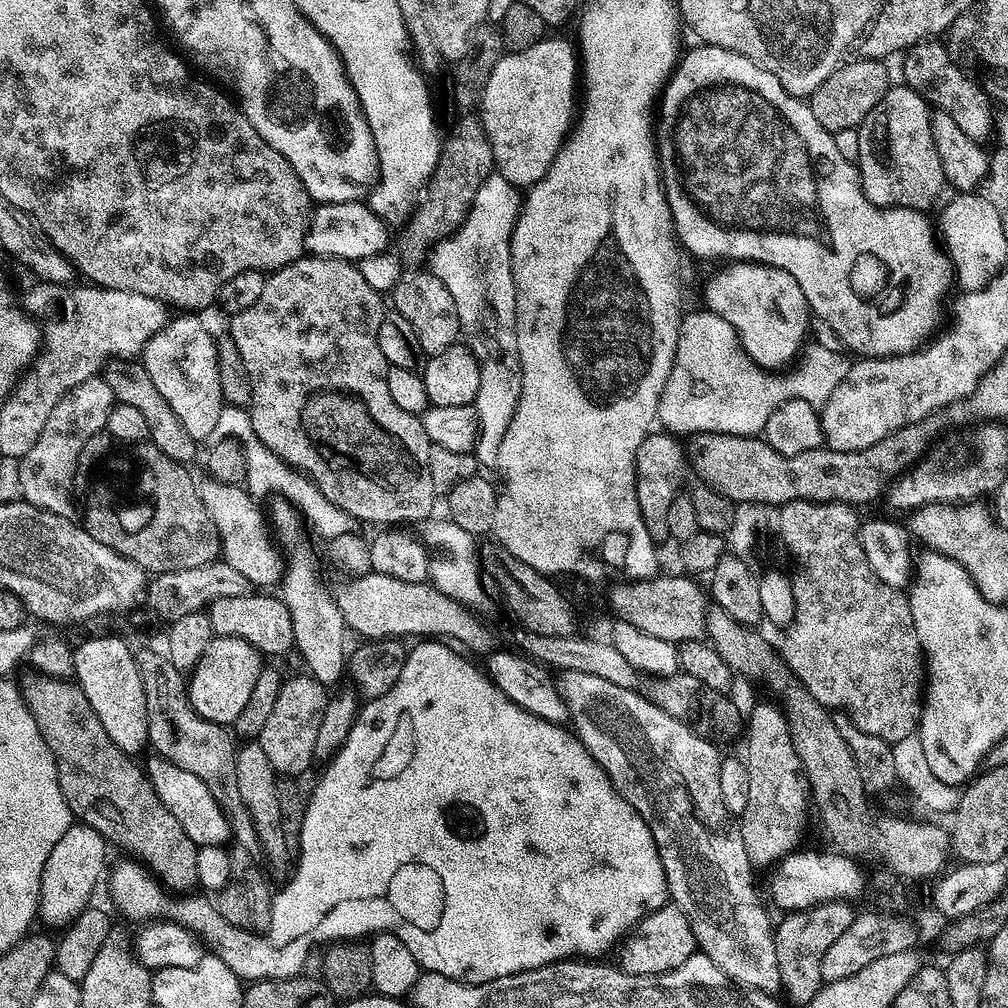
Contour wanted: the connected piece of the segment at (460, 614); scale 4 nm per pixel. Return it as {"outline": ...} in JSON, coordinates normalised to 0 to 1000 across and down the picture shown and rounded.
{"outline":[[[370,566],[342,576],[331,583],[333,600],[339,607],[342,620],[361,631],[357,633],[362,636],[417,631],[413,633],[439,633],[451,637],[465,648],[485,646],[483,623],[467,611],[470,609],[463,602],[438,589],[428,578],[399,577],[399,573],[387,573]]]}

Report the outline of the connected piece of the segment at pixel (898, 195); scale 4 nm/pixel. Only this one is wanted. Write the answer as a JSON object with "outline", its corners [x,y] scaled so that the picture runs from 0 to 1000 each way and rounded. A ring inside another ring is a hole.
{"outline":[[[900,85],[882,86],[881,91],[875,97],[875,101],[871,101],[871,105],[867,105],[867,109],[863,109],[863,113],[859,113],[859,117],[854,121],[851,134],[853,136],[849,139],[849,155],[847,154],[848,162],[853,168],[853,187],[859,192],[859,196],[863,200],[867,200],[867,204],[872,206],[902,206],[908,210],[915,210],[918,212],[924,211],[924,206],[930,205],[929,197],[933,194],[933,189],[938,189],[938,180],[937,177],[937,170],[935,169],[935,157],[931,153],[931,145],[928,141],[928,133],[926,131],[926,108],[919,102],[919,100],[907,88]]]}

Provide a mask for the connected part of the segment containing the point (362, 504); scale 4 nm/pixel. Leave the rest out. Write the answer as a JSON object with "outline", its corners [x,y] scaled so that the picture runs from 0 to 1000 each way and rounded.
{"outline":[[[302,252],[298,257],[275,266],[263,277],[260,296],[256,296],[252,304],[247,304],[245,308],[240,308],[235,313],[229,314],[228,332],[232,343],[236,343],[236,351],[240,351],[240,360],[244,363],[244,371],[248,375],[250,388],[248,412],[252,431],[259,438],[288,463],[303,470],[327,498],[341,506],[343,510],[349,511],[351,515],[377,520],[373,522],[405,522],[408,521],[408,516],[423,515],[435,496],[431,478],[427,478],[427,446],[430,441],[425,437],[420,416],[398,407],[391,400],[391,395],[387,395],[387,386],[383,384],[383,371],[387,363],[379,347],[375,347],[375,323],[383,309],[383,302],[377,298],[380,298],[378,291],[368,286],[350,259],[336,258],[330,254]]]}

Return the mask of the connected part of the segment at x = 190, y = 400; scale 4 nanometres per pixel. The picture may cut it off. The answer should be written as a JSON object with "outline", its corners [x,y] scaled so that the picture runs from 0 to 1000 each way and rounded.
{"outline":[[[175,313],[161,327],[157,327],[157,331],[153,331],[153,335],[149,335],[149,339],[145,339],[141,360],[157,391],[165,395],[177,419],[181,419],[185,431],[195,438],[202,438],[211,430],[216,413],[223,404],[220,379],[216,379],[215,334],[206,330],[205,323],[194,314],[197,313]]]}

